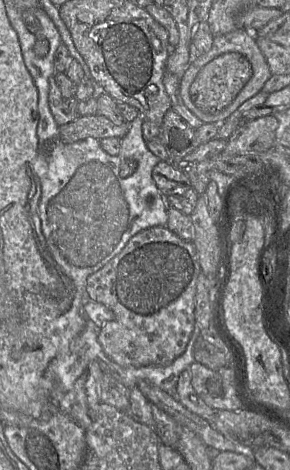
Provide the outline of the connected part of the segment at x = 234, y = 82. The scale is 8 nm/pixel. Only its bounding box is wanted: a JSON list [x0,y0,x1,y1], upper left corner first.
[190,52,252,114]

